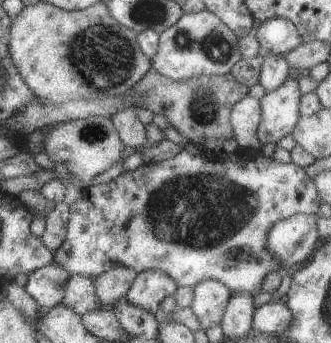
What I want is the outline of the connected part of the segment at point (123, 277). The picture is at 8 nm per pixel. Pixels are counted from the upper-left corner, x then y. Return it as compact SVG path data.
M116 265L94 278L95 292L103 307L111 309L119 298L123 298L131 290L137 275L132 268Z

